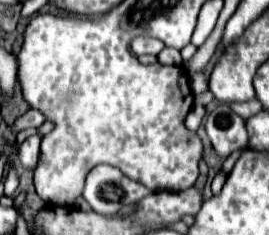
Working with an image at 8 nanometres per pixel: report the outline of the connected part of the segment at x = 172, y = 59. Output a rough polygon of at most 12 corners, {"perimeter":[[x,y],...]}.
{"perimeter":[[170,47],[158,55],[162,65],[182,65],[180,51]]}

